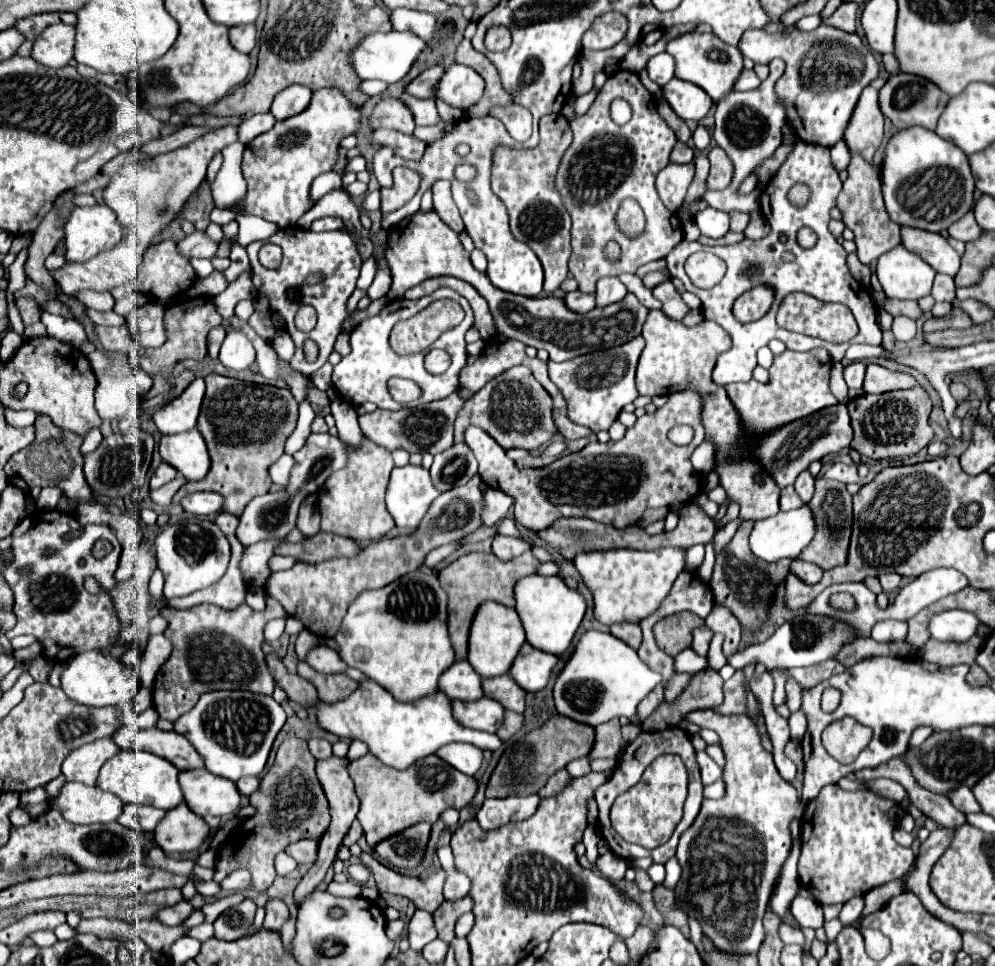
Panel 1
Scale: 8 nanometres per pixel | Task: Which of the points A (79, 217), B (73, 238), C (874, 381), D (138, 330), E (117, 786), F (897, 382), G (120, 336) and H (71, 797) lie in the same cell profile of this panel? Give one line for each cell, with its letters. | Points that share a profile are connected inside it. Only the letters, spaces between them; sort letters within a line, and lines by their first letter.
A B
C F
D
E
G
H

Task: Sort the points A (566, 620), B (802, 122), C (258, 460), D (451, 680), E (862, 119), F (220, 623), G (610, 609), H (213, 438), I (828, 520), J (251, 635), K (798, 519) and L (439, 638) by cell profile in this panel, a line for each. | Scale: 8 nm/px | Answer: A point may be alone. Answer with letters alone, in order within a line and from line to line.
A
B
C H
D
E
F J
G
I
K
L

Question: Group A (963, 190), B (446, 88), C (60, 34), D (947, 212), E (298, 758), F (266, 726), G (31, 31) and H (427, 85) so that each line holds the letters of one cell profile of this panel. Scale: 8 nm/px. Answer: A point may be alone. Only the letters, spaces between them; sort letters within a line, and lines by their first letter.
A D
B
C
E
F
G
H

